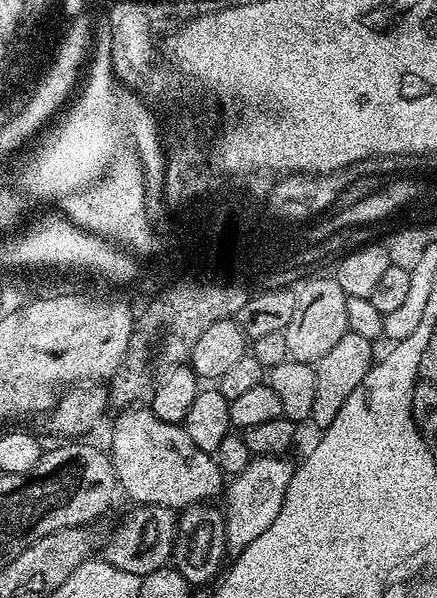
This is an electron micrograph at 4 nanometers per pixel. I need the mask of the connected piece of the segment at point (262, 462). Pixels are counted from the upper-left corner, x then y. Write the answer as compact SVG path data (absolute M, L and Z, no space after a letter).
M257 456L251 459L246 468L235 474L225 486L224 499L224 537L232 551L244 549L263 531L274 523L281 510L286 488L292 478L293 464L281 456Z

